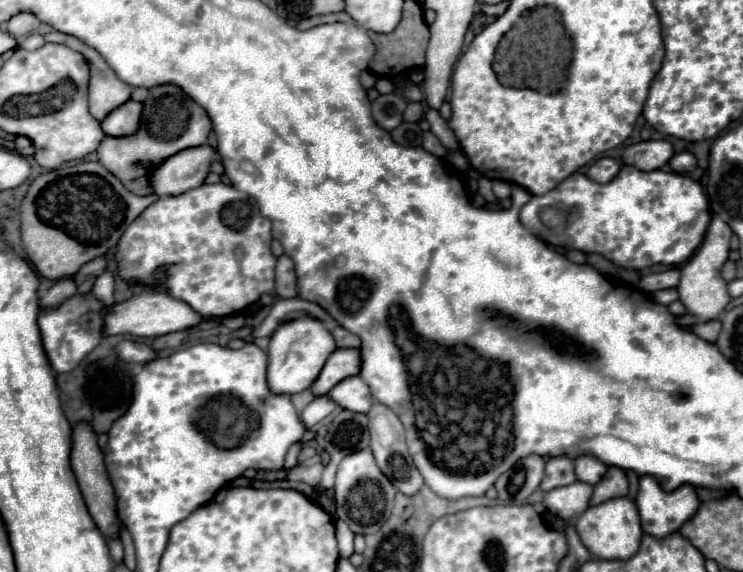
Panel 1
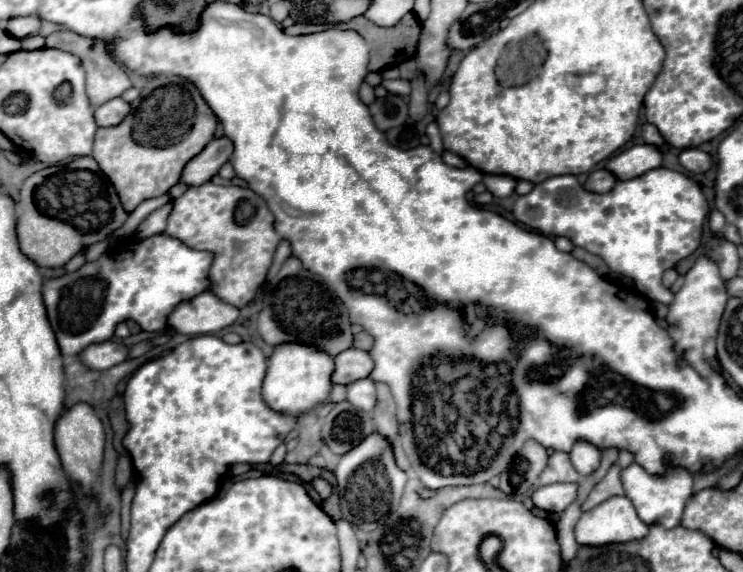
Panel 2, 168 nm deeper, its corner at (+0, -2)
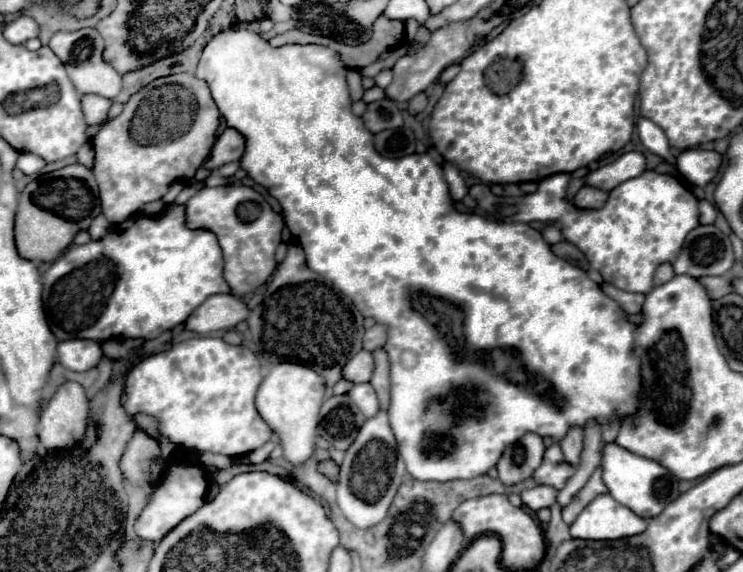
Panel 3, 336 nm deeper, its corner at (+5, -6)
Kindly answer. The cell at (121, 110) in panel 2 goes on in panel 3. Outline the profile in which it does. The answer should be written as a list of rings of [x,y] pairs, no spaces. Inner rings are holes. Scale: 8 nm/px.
[[[83,95],[81,97],[81,109],[83,109],[83,117],[87,125],[103,123],[109,107],[111,107],[111,101],[101,95]]]

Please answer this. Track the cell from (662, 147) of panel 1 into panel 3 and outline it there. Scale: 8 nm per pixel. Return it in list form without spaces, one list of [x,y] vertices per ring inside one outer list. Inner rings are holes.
[[[631,151],[631,153],[623,153],[621,157],[617,157],[615,161],[591,171],[585,179],[585,185],[603,189],[603,191],[611,191],[615,189],[619,183],[633,179],[637,175],[641,175],[645,171],[645,157],[643,153]]]

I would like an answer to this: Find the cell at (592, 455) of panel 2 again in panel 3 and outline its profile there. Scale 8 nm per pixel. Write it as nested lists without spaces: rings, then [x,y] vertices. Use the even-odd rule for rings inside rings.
[[[571,427],[567,431],[567,435],[559,441],[563,455],[567,459],[567,463],[577,465],[579,463],[579,455],[583,451],[583,429],[581,427]]]

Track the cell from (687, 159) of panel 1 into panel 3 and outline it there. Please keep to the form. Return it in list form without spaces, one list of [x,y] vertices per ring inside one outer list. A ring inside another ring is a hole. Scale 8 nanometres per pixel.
[[[687,149],[677,157],[679,173],[697,187],[705,187],[717,175],[721,163],[721,153],[705,149]]]

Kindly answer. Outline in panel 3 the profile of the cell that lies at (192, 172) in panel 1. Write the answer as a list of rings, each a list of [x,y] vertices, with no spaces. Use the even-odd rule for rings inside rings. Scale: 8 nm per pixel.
[[[227,127],[219,135],[219,139],[215,141],[211,157],[207,161],[207,167],[219,169],[225,163],[239,161],[243,157],[243,151],[245,151],[245,139],[243,139],[243,135],[239,135],[239,131],[235,131],[235,129]]]

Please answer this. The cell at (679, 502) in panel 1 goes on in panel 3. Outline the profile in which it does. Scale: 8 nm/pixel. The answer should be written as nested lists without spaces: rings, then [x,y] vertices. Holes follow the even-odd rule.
[[[605,443],[601,449],[601,469],[603,469],[603,483],[609,489],[609,495],[625,507],[631,507],[637,515],[649,519],[657,517],[667,503],[679,497],[677,485],[679,479],[673,477],[665,467],[651,459],[643,459],[617,443]]]

